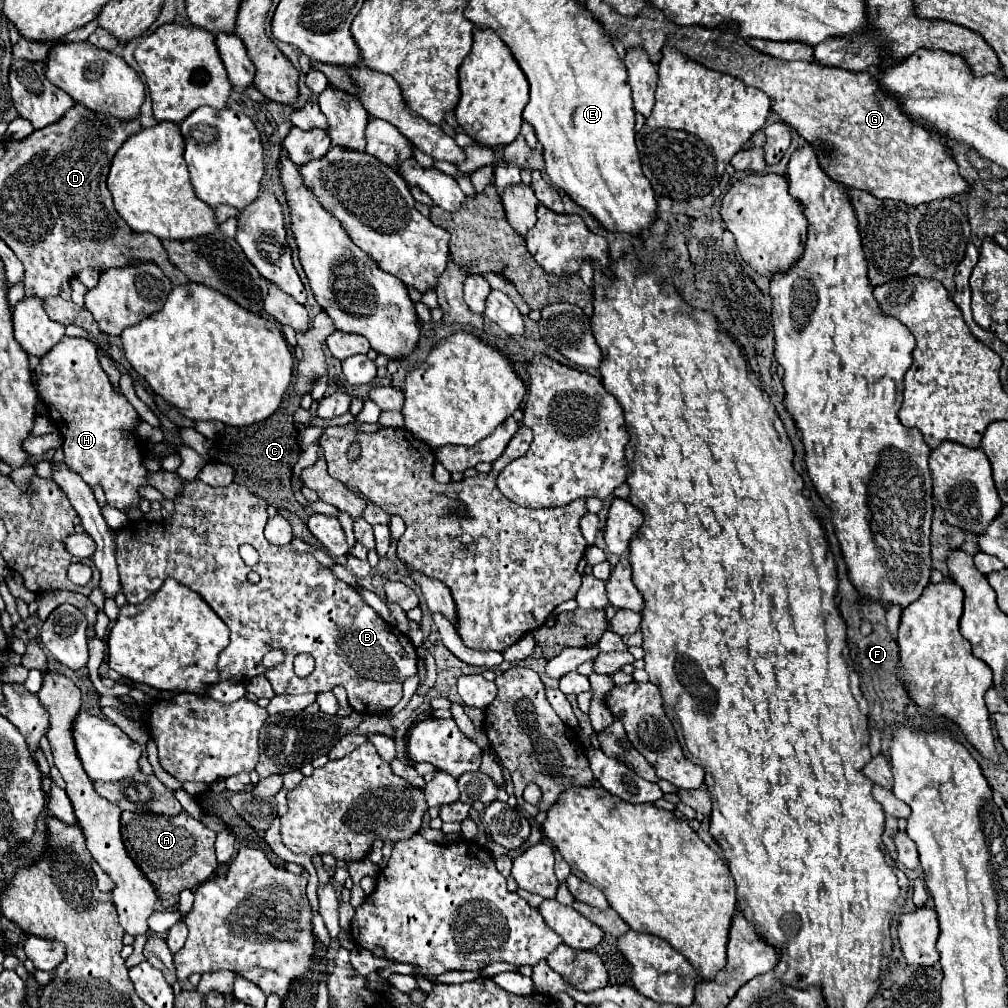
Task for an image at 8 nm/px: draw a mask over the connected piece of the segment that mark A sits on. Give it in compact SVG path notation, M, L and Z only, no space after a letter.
M124 811L122 839L130 857L154 883L166 909L178 905L178 893L182 889L196 889L200 883L208 881L218 867L214 853L214 831L198 819L192 819L186 811L176 817Z

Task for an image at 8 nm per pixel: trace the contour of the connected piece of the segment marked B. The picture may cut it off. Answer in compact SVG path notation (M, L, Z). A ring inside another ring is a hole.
M200 479L188 481L184 493L174 501L174 513L170 519L148 523L148 521L130 521L120 531L116 531L116 557L120 581L126 593L128 603L142 603L150 593L160 589L166 577L174 577L192 591L200 593L204 601L214 609L214 613L230 629L230 645L218 655L218 673L222 679L246 683L254 675L266 673L266 679L272 683L274 693L322 693L332 691L336 685L342 685L348 693L348 703L354 711L362 715L380 715L396 707L402 699L402 683L416 675L418 655L410 639L398 631L398 627L386 623L372 607L368 607L360 595L344 581L336 579L326 567L322 567L312 555L296 553L290 545L274 545L264 537L266 501L252 495L242 485L230 483L226 487L208 487ZM242 543L250 543L254 549L262 549L260 561L254 567L248 567L238 549ZM256 571L262 579L260 583L248 583L246 575ZM272 651L286 651L284 663L264 671L262 657ZM298 653L310 653L316 659L314 671L300 679L294 673L292 661Z

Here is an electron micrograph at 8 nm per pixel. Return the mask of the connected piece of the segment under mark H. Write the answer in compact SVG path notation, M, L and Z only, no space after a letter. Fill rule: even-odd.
M62 337L62 341L52 347L48 355L44 355L36 367L36 383L38 393L42 401L48 407L48 415L58 427L62 435L62 451L66 455L66 465L80 473L80 477L90 485L102 485L106 493L106 501L110 507L116 507L120 511L138 509L142 497L138 493L140 487L148 487L150 471L142 463L142 439L136 435L136 429L140 427L142 419L136 413L136 409L130 405L130 401L112 385L108 373L102 369L96 347L82 337Z

